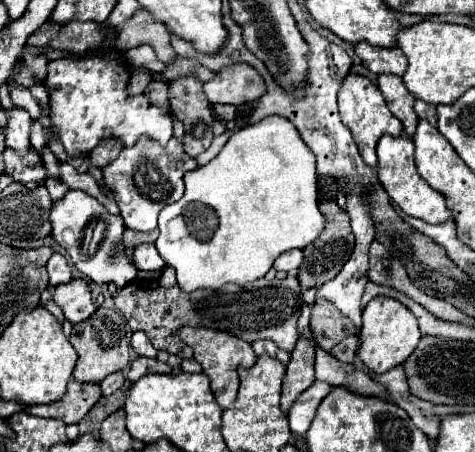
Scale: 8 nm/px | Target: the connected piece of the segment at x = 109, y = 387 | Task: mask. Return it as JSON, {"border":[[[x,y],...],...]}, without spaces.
{"border":[[[123,371],[107,375],[107,377],[101,381],[103,397],[109,397],[109,395],[111,395],[111,393],[115,393],[117,389],[121,389],[121,387],[123,387],[123,383],[125,383],[125,375],[123,375]]]}

